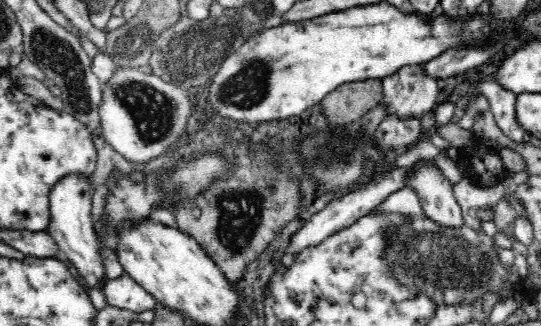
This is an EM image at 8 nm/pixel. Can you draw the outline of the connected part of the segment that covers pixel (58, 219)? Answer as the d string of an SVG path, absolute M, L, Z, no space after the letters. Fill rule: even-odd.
M68 174L58 180L50 192L50 225L48 232L65 257L73 264L78 274L84 279L90 290L98 290L100 282L105 275L105 268L98 251L98 238L96 236L91 217L92 182L83 174Z

